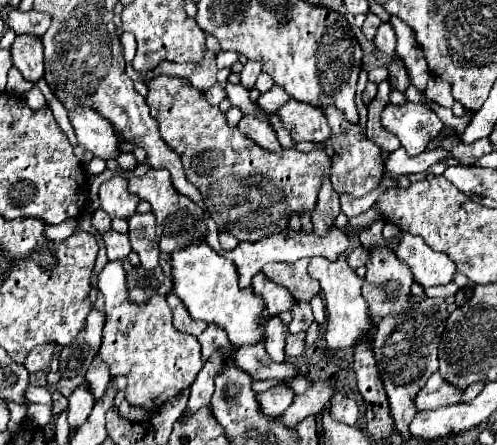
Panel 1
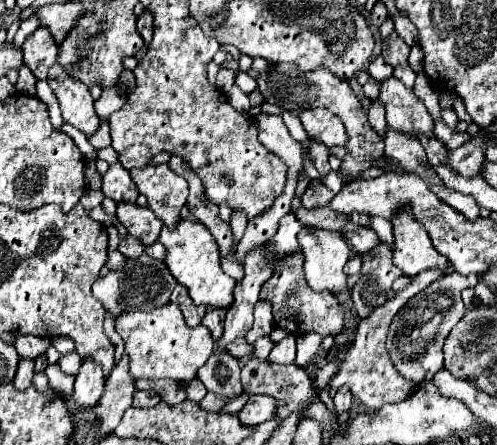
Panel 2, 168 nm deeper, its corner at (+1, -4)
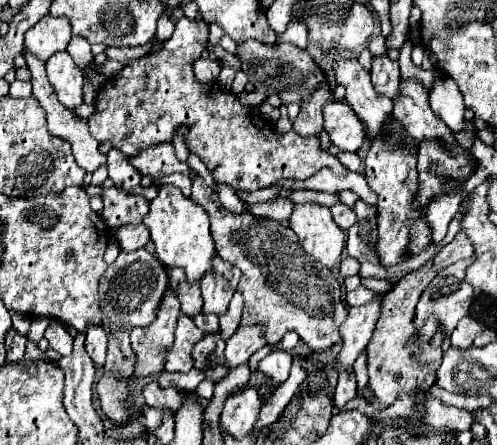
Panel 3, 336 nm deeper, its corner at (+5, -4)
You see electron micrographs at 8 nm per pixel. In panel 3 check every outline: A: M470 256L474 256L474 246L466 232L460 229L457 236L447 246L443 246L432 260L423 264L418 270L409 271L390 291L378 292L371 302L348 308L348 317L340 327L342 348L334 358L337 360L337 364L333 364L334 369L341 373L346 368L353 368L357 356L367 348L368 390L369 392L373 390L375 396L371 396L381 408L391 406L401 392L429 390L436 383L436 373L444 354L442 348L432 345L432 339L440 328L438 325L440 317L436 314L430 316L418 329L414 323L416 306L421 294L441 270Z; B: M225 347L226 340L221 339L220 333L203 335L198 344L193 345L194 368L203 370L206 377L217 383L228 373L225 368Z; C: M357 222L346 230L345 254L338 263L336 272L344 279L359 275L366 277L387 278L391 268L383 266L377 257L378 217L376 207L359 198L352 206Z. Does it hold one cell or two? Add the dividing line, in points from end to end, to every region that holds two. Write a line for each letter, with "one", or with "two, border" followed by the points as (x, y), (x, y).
A: two, border (387, 291), (381, 301), (380, 314), (366, 347)
B: one
C: two, border (345, 254), (352, 255), (360, 264), (358, 274)

